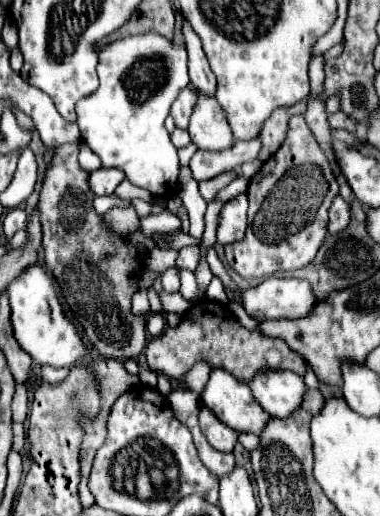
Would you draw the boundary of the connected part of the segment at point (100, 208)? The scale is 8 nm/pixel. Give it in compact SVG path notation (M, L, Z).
M95 197L93 199L93 207L99 215L103 215L105 211L109 211L111 207L129 207L127 201L119 201L119 197Z

